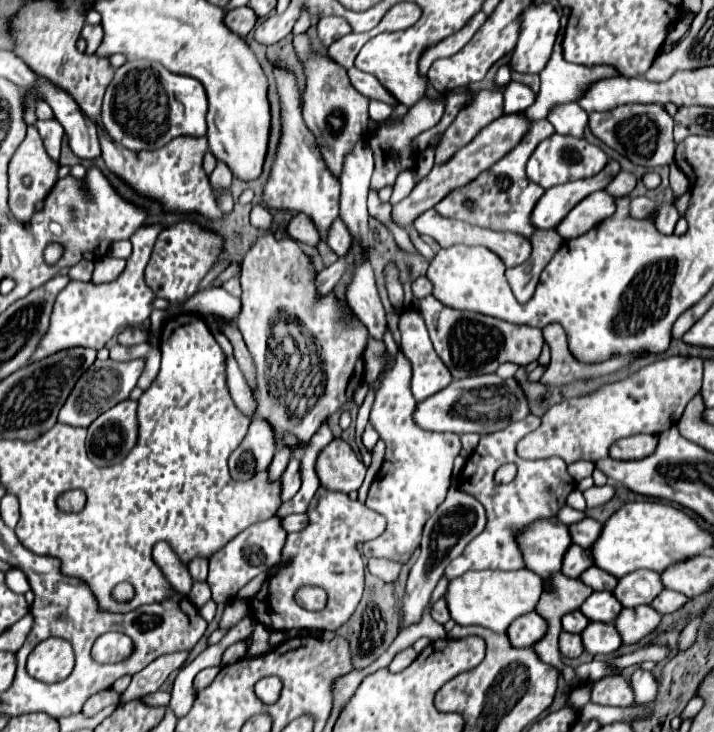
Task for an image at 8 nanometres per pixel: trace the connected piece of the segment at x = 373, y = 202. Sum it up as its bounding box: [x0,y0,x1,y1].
[368,190,394,228]

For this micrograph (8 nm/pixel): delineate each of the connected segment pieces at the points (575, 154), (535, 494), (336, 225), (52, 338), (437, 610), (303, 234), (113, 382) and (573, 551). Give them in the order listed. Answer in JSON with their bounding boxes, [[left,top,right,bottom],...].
[[526,134,608,190],[444,416,576,582],[326,218,350,256],[30,224,162,362],[432,598,450,624],[288,212,320,246],[58,358,146,428],[562,544,594,578]]

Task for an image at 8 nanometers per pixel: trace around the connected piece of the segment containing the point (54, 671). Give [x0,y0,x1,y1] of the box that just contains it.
[29,638,74,684]

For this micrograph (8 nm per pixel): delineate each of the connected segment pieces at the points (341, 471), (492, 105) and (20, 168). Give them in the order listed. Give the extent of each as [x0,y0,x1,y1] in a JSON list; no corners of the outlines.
[[316,438,366,494],[436,90,504,164],[8,126,60,224]]

